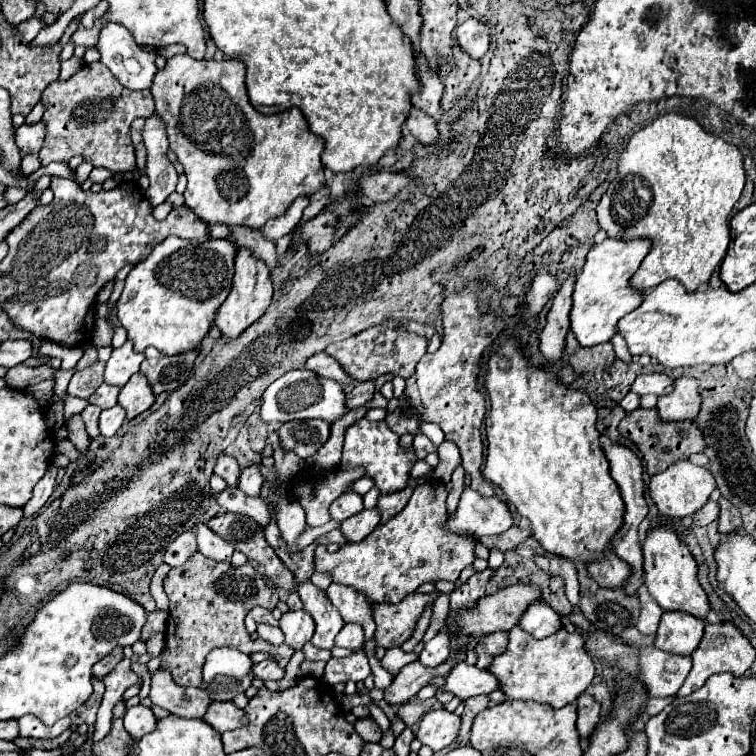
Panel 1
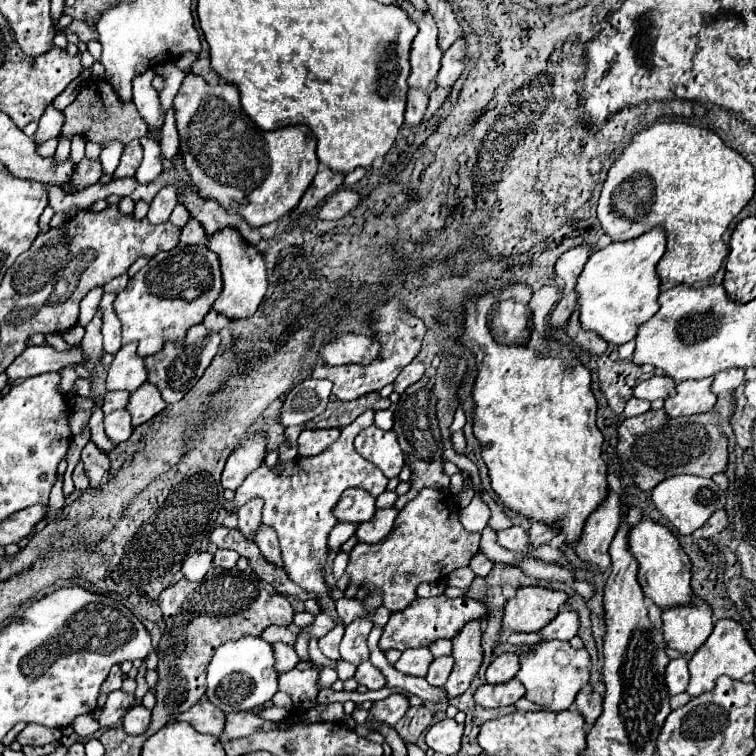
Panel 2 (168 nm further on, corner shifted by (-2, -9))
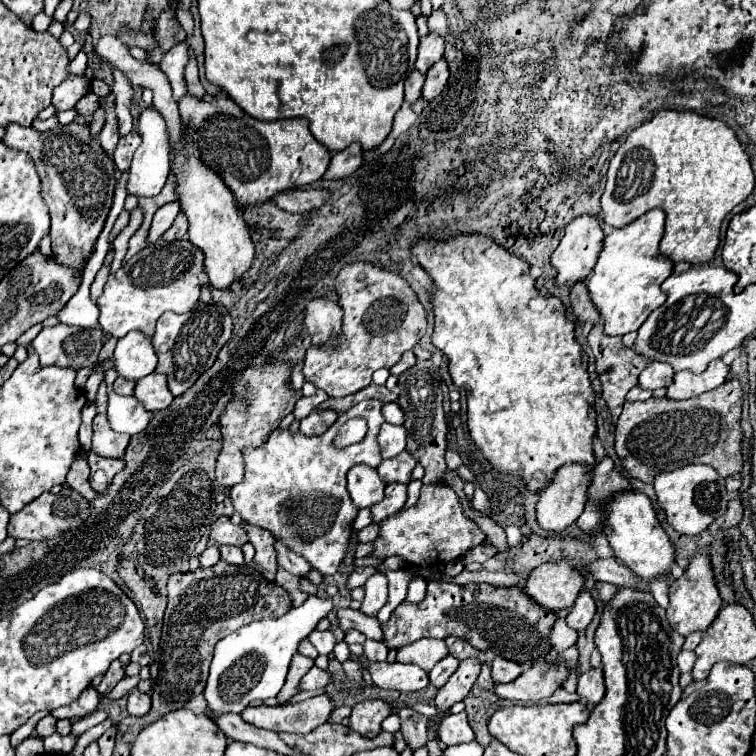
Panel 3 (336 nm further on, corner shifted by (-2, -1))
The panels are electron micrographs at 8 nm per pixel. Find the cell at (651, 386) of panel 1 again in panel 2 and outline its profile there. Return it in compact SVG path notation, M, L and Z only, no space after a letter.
M653 376L653 378L645 380L645 382L641 382L633 392L635 398L649 400L649 402L659 400L659 398L667 400L673 394L675 394L675 382L669 376Z

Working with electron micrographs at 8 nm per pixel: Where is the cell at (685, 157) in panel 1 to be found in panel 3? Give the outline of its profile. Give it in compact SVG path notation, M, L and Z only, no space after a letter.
M661 110L649 122L635 128L611 158L607 186L601 196L603 222L613 228L621 228L653 208L663 208L667 220L661 252L673 262L685 260L691 264L705 264L713 258L719 246L719 228L723 218L753 192L753 186L755 180L749 156L733 128L729 128L723 120L705 118L695 112Z

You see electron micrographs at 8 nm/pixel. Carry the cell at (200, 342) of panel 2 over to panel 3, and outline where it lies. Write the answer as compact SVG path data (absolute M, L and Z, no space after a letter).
M201 300L197 306L185 314L165 312L159 322L153 336L153 348L157 352L159 364L155 372L161 372L167 376L169 390L173 396L181 396L187 388L195 384L195 380L213 366L217 360L219 350L227 344L227 340L233 334L233 318L229 316L229 310L211 302L203 304Z

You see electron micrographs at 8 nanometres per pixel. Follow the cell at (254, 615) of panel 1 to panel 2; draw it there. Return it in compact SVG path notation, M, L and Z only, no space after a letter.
M267 626L261 632L261 638L267 640L267 642L285 642L289 646L293 646L293 642L295 642L295 634L289 632L287 628L283 628L283 626Z

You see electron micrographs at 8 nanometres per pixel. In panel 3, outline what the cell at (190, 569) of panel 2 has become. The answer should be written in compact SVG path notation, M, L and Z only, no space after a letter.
M211 544L201 556L199 556L199 560L201 560L201 566L215 566L217 562L219 562L219 548L215 546L215 544Z

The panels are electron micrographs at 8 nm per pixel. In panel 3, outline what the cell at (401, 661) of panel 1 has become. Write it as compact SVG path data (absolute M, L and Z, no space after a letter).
M423 638L423 640L417 640L415 644L399 648L397 650L397 660L399 662L407 662L407 664L417 664L425 672L431 672L431 668L439 660L443 660L447 654L449 652L447 652L447 646L445 646L443 640Z

